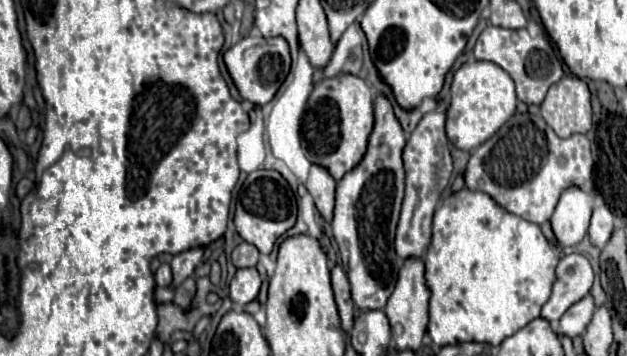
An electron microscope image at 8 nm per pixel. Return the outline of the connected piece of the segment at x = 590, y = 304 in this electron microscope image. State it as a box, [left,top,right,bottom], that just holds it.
[556,295,594,337]

